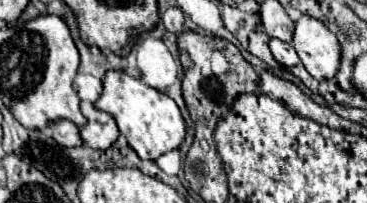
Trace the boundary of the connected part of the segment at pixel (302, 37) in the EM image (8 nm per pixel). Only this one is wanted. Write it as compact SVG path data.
M301 16L295 22L295 34L291 42L307 68L317 78L333 78L341 64L341 46L337 36L321 22L311 16Z

